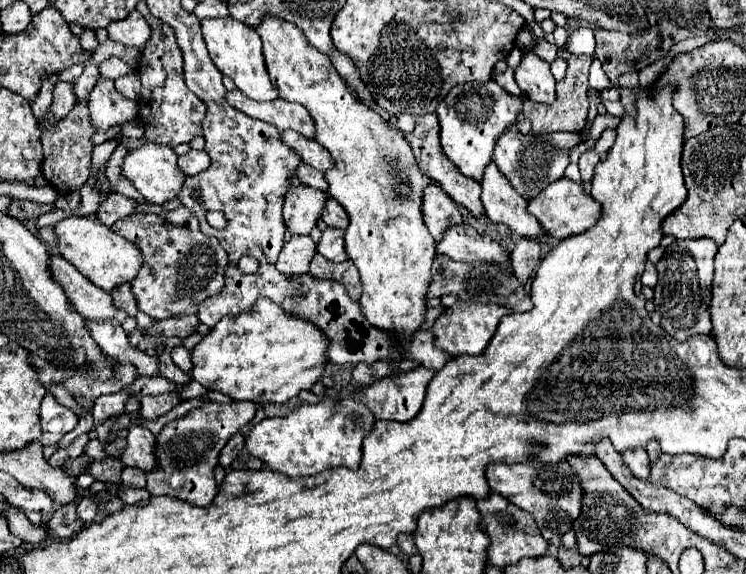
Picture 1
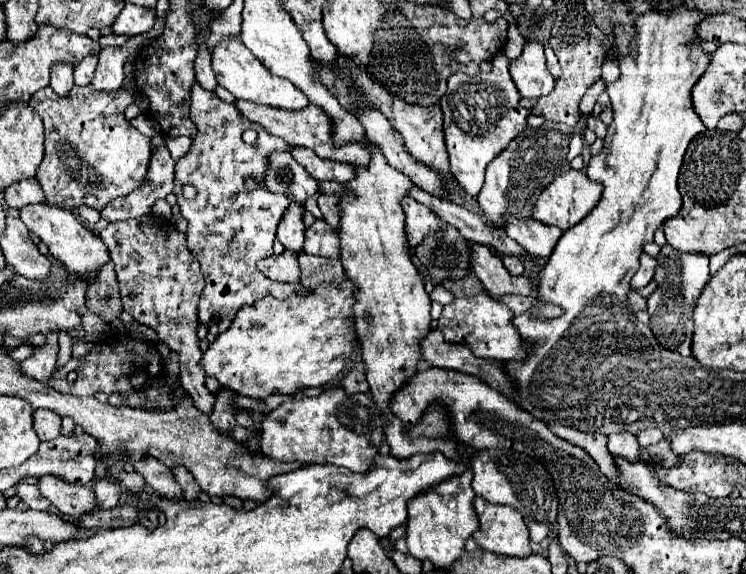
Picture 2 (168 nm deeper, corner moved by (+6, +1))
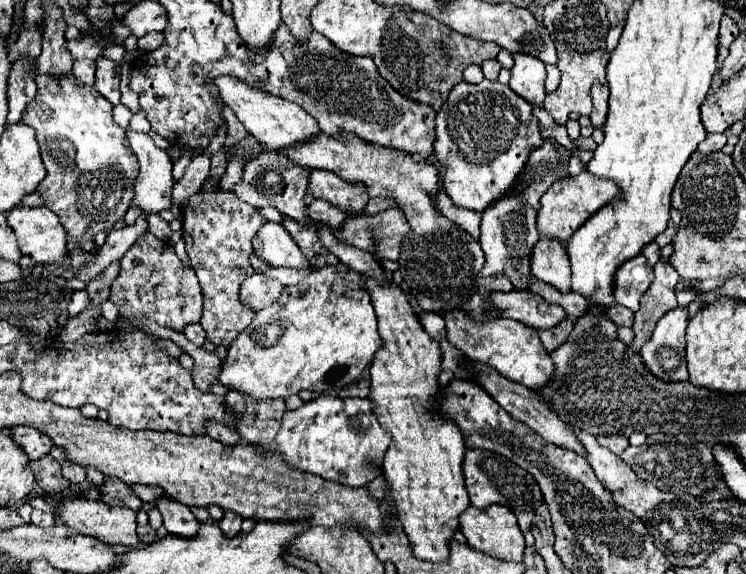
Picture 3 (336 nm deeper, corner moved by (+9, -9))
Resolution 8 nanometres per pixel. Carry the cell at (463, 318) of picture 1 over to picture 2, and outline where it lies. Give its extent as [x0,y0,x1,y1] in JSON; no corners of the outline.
[439,295,525,361]

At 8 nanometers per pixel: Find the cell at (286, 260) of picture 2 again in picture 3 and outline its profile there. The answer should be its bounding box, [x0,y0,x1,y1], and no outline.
[240,273,284,313]

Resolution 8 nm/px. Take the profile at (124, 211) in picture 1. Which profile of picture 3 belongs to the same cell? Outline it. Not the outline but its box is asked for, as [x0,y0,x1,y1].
[126,129,172,215]

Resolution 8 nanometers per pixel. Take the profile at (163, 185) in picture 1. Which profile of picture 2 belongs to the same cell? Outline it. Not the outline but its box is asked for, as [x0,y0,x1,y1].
[29,85,151,211]

